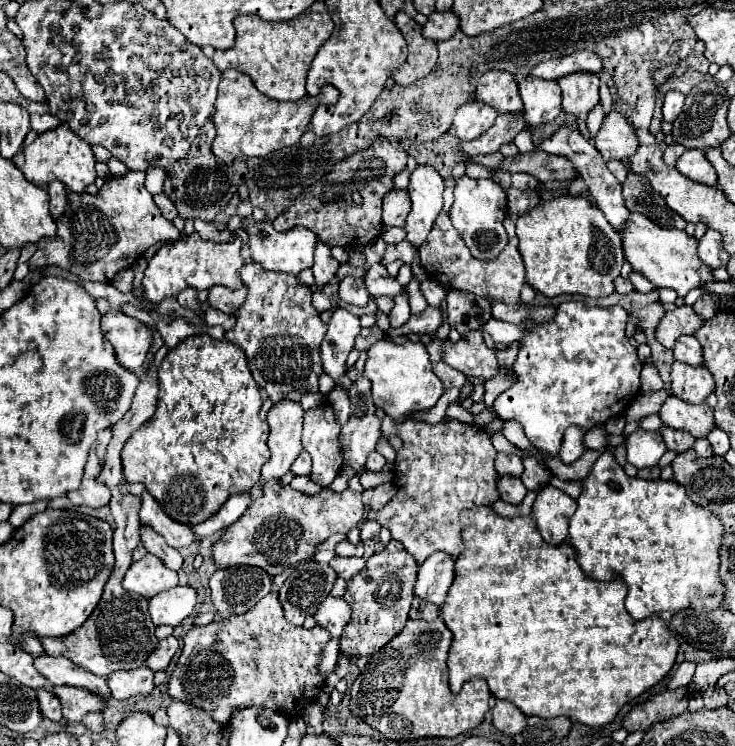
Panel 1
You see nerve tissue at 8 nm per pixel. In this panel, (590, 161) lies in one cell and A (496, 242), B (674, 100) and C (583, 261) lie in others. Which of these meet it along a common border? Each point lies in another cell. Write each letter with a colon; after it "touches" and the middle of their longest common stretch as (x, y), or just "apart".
A: apart
B: apart
C: touches (607, 219)

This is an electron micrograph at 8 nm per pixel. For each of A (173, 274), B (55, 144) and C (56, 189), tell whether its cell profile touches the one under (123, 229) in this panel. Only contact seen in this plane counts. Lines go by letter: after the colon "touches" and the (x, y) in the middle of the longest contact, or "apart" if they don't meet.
A: touches (174, 239)
B: touches (76, 191)
C: touches (65, 207)

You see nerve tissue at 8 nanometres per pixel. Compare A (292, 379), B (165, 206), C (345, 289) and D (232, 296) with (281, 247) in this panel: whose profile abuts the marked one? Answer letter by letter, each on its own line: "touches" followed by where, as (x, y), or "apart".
A: touches (272, 270)
B: apart
C: apart
D: apart

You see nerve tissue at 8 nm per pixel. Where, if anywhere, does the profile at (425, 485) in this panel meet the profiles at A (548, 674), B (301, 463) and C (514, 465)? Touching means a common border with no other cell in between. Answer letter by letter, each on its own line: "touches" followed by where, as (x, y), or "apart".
A: touches (459, 517)
B: apart
C: touches (494, 464)

